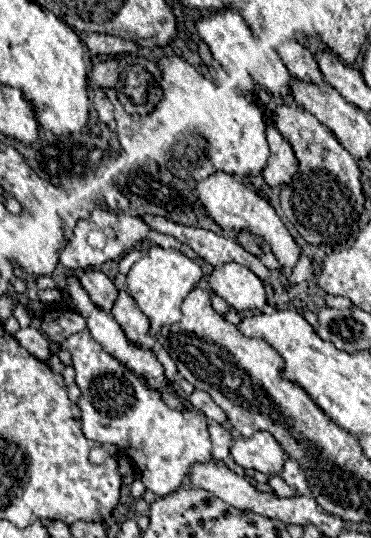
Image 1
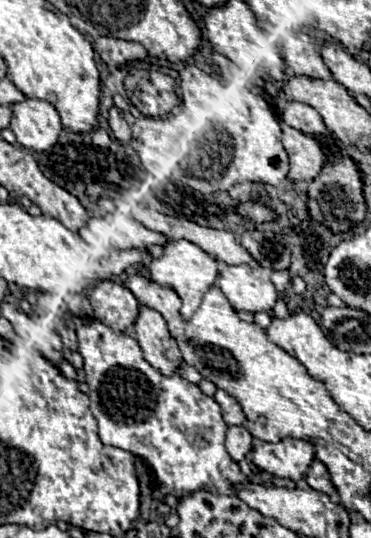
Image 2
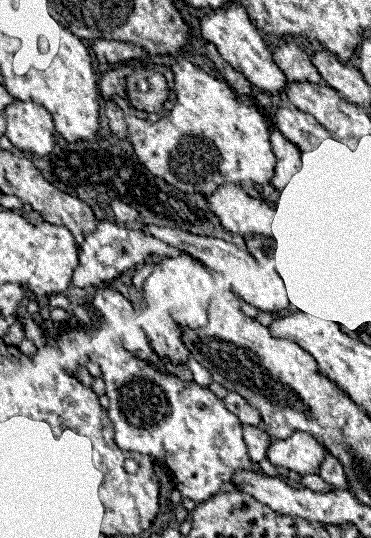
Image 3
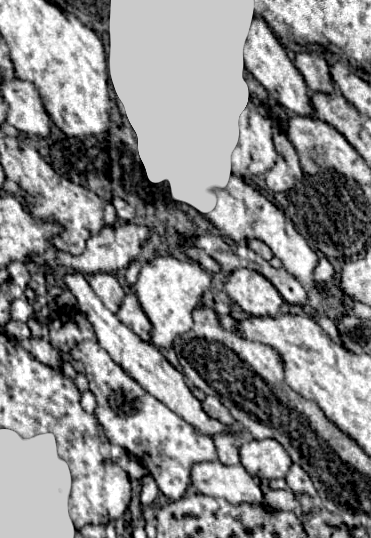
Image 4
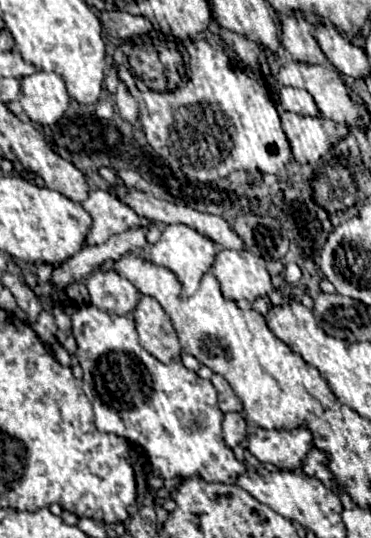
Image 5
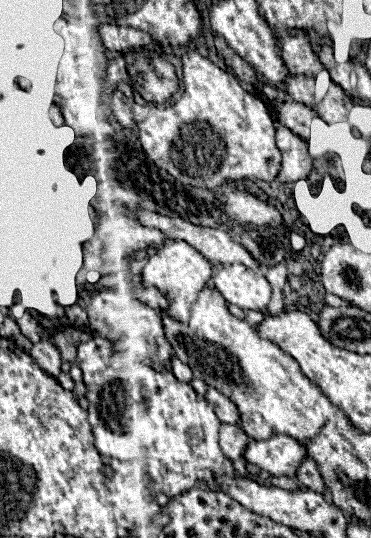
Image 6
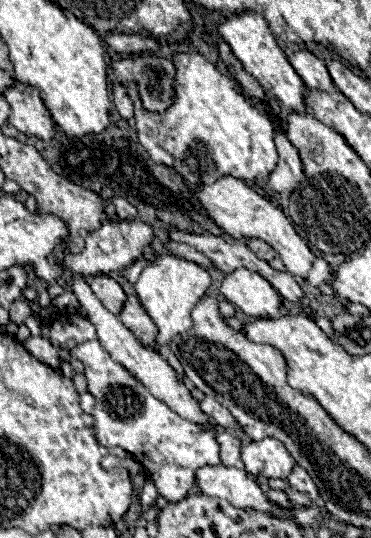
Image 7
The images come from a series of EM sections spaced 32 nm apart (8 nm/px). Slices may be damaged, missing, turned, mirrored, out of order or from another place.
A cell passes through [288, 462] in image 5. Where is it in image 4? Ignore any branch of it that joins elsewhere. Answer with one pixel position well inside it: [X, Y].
[265, 459]

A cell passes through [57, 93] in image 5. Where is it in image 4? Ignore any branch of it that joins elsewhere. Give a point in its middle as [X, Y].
[26, 113]

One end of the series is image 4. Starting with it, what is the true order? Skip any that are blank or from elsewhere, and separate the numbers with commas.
4, 7, 1, 3, 6, 2, 5

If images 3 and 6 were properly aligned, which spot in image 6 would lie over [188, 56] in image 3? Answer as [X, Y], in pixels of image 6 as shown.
[197, 46]

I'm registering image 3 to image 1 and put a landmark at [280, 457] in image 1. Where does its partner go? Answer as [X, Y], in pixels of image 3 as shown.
[315, 455]

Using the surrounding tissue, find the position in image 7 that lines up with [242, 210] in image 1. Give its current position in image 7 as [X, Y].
[252, 216]

